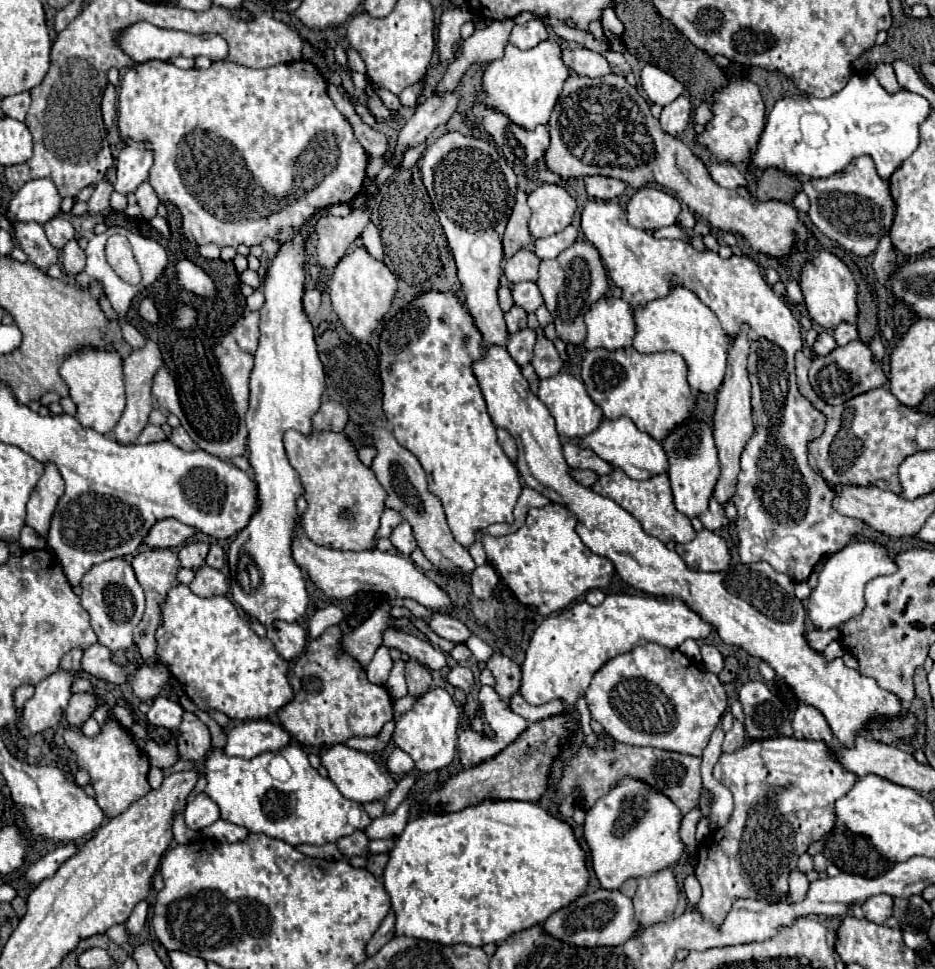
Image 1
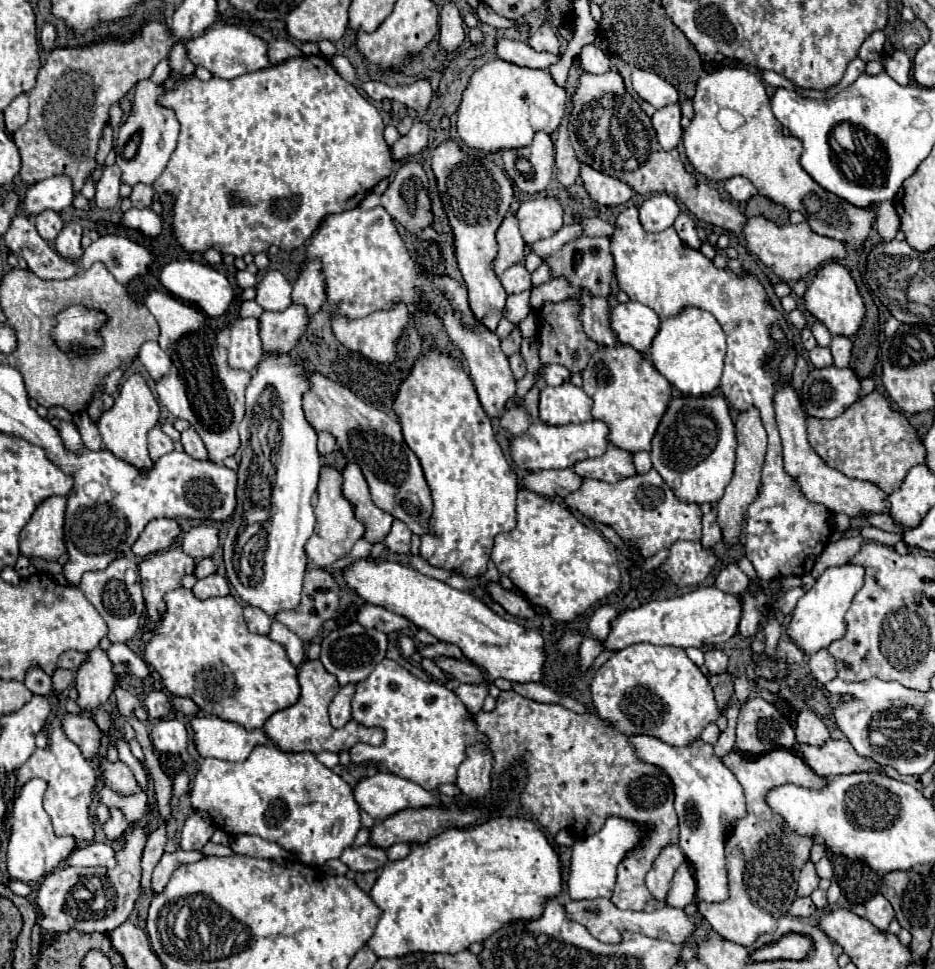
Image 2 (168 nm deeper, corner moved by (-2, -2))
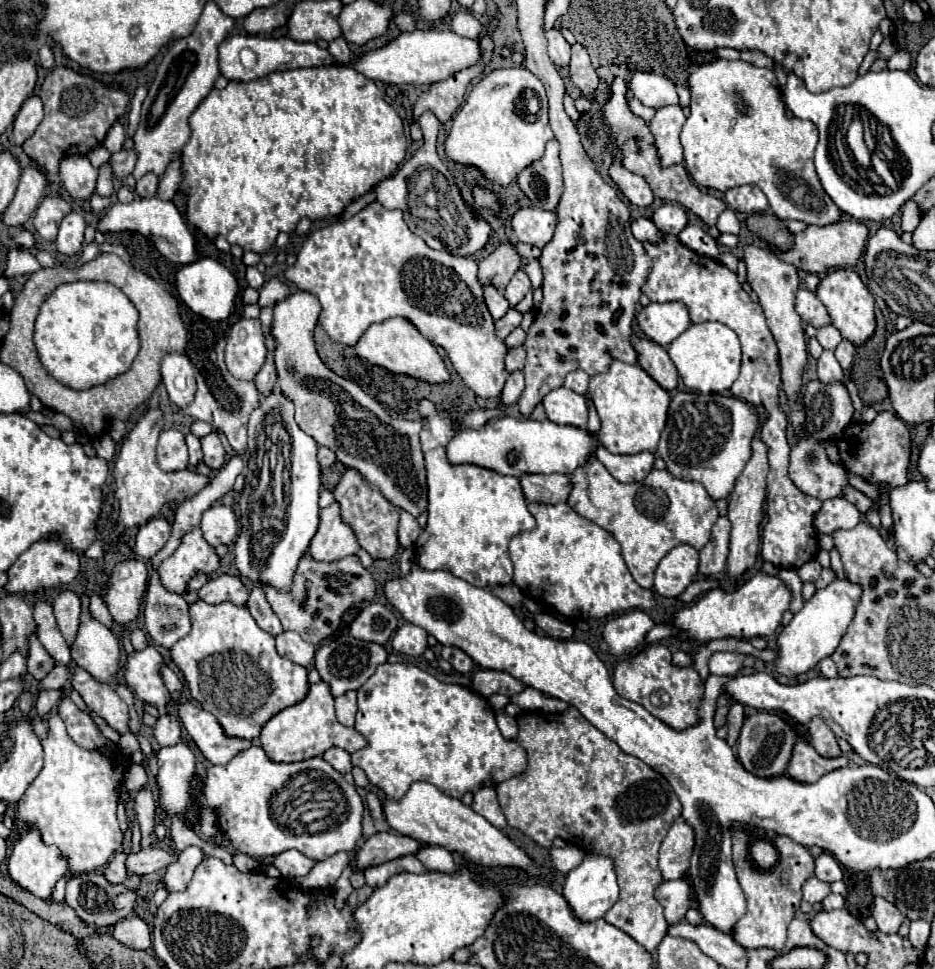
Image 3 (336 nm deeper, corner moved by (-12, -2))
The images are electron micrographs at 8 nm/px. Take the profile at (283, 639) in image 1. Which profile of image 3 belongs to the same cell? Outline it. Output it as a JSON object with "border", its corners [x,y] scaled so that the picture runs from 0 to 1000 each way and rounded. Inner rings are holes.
{"border":[[[303,651],[294,657],[296,662],[296,672],[298,676],[311,680],[318,686],[330,688],[335,684],[337,678],[337,668],[333,664],[328,664],[320,653],[316,651]]]}

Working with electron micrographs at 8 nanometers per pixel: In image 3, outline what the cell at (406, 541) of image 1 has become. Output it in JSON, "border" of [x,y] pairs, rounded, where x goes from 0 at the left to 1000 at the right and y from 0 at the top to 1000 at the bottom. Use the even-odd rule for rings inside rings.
{"border":[[[429,527],[429,538],[427,538],[427,562],[429,564],[442,564],[446,554],[448,554],[450,546],[446,542],[446,536],[435,529],[435,527]]]}

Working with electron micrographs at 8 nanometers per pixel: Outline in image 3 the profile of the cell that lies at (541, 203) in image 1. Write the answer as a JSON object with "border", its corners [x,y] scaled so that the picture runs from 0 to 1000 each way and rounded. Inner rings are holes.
{"border":[[[561,214],[549,222],[551,245],[559,251],[566,251],[566,253],[583,255],[591,247],[594,234],[596,234],[596,220],[594,218]]]}

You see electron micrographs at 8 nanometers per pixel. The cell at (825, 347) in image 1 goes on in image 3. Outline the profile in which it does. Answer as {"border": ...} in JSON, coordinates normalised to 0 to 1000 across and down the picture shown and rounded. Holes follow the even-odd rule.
{"border":[[[880,362],[880,366],[874,373],[874,387],[880,395],[891,395],[902,391],[902,381],[897,379],[891,362]]]}

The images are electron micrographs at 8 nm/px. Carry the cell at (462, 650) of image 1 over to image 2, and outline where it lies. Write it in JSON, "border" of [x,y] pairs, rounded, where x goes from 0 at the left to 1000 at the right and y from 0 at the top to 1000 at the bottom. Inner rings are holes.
{"border":[[[465,664],[465,666],[457,666],[452,672],[450,672],[452,678],[459,678],[459,680],[467,680],[467,678],[484,678],[484,680],[491,680],[495,682],[495,674],[489,666],[482,666],[482,664]]]}

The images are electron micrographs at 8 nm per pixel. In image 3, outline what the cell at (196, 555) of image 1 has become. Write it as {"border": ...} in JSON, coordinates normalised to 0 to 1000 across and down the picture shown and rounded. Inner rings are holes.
{"border":[[[226,523],[217,529],[215,548],[226,564],[247,562],[253,556],[253,534],[245,523]]]}

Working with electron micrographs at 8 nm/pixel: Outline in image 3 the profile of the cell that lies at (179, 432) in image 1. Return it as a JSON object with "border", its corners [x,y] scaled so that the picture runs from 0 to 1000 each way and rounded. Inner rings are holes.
{"border":[[[228,445],[219,451],[215,451],[215,459],[217,459],[217,476],[221,482],[226,484],[236,484],[236,480],[241,478],[241,463],[236,459],[234,449]]]}

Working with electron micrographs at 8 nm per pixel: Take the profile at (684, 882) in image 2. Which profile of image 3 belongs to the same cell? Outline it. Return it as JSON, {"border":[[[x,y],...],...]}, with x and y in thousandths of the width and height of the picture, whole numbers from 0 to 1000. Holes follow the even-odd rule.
{"border":[[[735,907],[711,909],[705,913],[701,926],[711,936],[713,953],[722,953],[733,946],[737,934],[739,934],[739,924],[741,924],[741,917],[737,917]]]}

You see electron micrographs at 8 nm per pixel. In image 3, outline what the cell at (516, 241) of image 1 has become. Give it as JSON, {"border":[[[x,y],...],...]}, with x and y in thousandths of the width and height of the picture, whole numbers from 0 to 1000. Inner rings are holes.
{"border":[[[540,249],[512,271],[512,290],[517,294],[525,292],[538,300],[547,290],[549,282],[555,278],[555,273],[557,273],[557,263],[553,261],[547,249]]]}

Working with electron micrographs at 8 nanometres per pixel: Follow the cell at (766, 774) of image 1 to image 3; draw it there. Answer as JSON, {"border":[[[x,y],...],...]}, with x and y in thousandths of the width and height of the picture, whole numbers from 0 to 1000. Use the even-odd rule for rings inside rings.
{"border":[[[795,856],[784,860],[784,891],[788,897],[788,907],[799,928],[799,942],[797,946],[793,946],[793,950],[788,950],[782,967],[797,979],[812,979],[812,977],[837,979],[842,969],[842,955],[852,942],[857,932],[857,915],[870,903],[872,886],[863,874],[852,872],[840,862],[829,862],[825,870],[829,872],[833,886],[825,897],[812,897],[805,893],[803,886],[799,886],[803,872],[803,858]]]}

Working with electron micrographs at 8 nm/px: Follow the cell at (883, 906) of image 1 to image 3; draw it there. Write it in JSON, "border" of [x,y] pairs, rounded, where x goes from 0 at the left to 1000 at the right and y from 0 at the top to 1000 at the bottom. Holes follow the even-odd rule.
{"border":[[[936,926],[932,944],[936,946],[940,961],[944,961],[944,963],[959,963],[961,955],[968,950],[964,940],[955,932],[947,930],[944,926]]]}

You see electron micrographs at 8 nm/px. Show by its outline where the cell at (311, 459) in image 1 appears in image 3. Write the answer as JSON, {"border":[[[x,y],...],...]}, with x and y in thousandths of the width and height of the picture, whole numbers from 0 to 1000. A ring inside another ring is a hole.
{"border":[[[360,517],[343,525],[341,534],[341,546],[330,562],[330,571],[335,577],[354,581],[384,569],[378,544],[365,536],[365,523],[360,521]]]}

